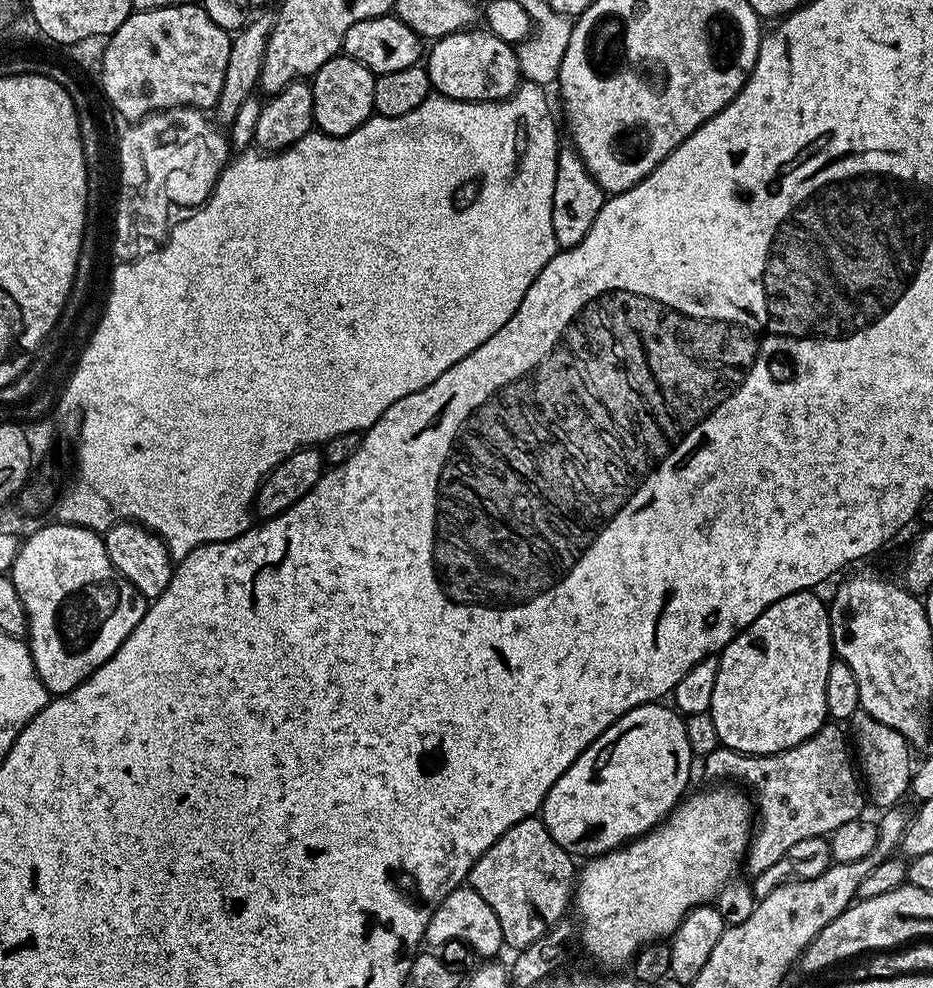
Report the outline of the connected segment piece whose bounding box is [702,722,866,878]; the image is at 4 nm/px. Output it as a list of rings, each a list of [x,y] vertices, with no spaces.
[[[826,722],[814,735],[806,738],[806,742],[798,742],[798,746],[790,746],[781,752],[749,756],[746,752],[721,746],[703,757],[702,764],[705,774],[712,779],[709,781],[743,782],[754,793],[758,827],[746,857],[746,872],[748,868],[752,878],[762,874],[762,870],[770,870],[770,866],[774,866],[774,862],[785,856],[796,843],[815,836],[827,837],[838,830],[838,826],[865,815],[866,793],[854,763],[854,752],[845,729],[836,722]]]

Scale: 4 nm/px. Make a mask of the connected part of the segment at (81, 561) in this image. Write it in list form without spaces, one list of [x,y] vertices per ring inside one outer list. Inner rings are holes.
[[[51,523],[38,529],[29,540],[25,539],[21,543],[10,575],[28,615],[26,643],[32,651],[38,678],[48,687],[49,693],[63,694],[77,688],[120,649],[134,626],[142,622],[149,601],[127,578],[116,572],[101,533],[77,524]]]

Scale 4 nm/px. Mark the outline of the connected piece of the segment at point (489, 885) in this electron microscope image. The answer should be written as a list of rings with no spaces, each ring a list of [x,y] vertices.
[[[529,818],[510,826],[506,834],[490,846],[474,862],[474,866],[468,871],[467,883],[482,898],[486,898],[490,910],[498,914],[498,922],[502,922],[502,938],[505,945],[512,950],[519,950],[530,946],[530,942],[538,942],[542,934],[546,934],[555,924],[561,923],[565,919],[564,911],[569,911],[574,900],[574,885],[578,879],[578,864],[573,853],[567,852],[546,830],[543,819]]]

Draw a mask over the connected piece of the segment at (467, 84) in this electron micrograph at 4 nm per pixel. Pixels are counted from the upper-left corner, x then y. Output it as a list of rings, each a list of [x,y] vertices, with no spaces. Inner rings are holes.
[[[465,30],[443,36],[426,52],[433,89],[455,100],[505,100],[522,83],[516,49],[487,30]]]

